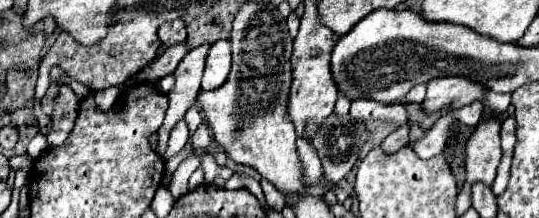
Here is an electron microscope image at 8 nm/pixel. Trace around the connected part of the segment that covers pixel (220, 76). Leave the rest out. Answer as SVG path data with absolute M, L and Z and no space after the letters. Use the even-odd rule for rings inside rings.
M216 41L210 47L208 59L206 59L202 89L210 91L224 85L228 71L230 71L230 41Z

